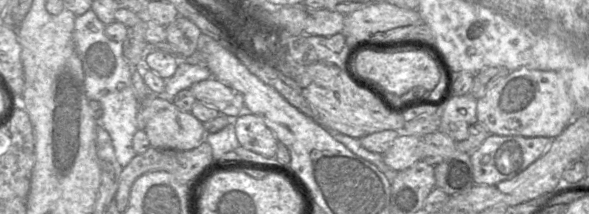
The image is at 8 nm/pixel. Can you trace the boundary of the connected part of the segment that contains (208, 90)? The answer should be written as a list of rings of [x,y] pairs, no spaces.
[[[214,77],[193,84],[190,90],[197,102],[216,108],[219,114],[238,117],[245,113],[241,95]]]

